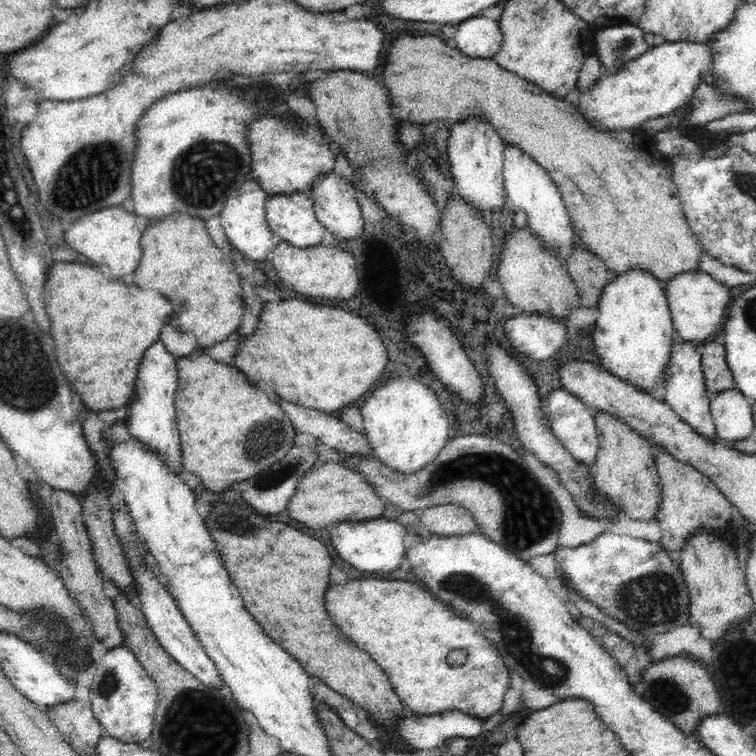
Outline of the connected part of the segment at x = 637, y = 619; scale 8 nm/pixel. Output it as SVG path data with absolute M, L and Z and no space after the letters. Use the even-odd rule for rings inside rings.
M602 534L576 548L558 547L553 555L558 565L557 579L565 580L569 588L573 588L586 602L595 604L602 612L632 630L650 635L662 634L689 622L689 598L684 577L660 543L618 534Z

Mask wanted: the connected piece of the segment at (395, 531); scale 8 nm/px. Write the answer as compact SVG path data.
M380 518L380 520L367 520L352 522L344 520L344 522L336 522L332 525L336 526L332 530L332 542L338 556L354 566L360 572L370 572L370 574L386 574L386 572L394 572L400 568L400 564L404 564L404 556L406 556L406 544L404 536L408 534L406 528L398 522Z

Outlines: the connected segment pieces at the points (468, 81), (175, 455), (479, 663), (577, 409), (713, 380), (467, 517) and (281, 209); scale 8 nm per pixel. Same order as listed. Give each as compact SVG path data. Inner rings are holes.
M400 36L392 42L390 46L390 54L386 58L384 64L384 72L382 72L381 84L384 85L390 97L390 105L392 105L392 113L403 122L415 122L416 124L428 124L429 122L464 122L468 118L483 118L487 120L493 128L496 129L498 136L506 143L513 142L518 148L521 148L528 156L531 156L544 170L550 175L554 184L563 197L566 209L575 226L575 232L582 244L586 245L600 259L604 266L608 267L616 277L628 273L633 269L642 269L646 273L650 273L654 279L666 284L672 281L678 274L688 273L699 270L700 256L703 253L699 240L695 238L686 221L679 195L677 194L676 185L673 184L672 164L662 156L654 147L653 137L648 135L641 127L632 128L632 130L600 130L599 126L595 126L595 120L584 118L579 112L575 103L572 103L570 97L564 98L560 96L550 96L544 92L539 86L516 76L508 70L504 70L492 58L468 58L464 56L457 48L451 48L446 42L436 36Z
M158 340L148 354L144 354L144 360L140 364L140 374L136 380L136 392L129 399L127 419L125 420L129 434L141 440L153 452L165 462L173 472L183 468L183 460L180 452L180 432L176 428L175 394L178 388L177 359Z
M378 578L351 580L346 586L336 586L326 594L326 608L330 618L336 622L336 627L360 650L372 656L376 664L380 664L404 710L408 710L408 716L426 717L460 711L468 717L484 720L500 712L504 694L511 684L510 672L504 659L486 638L482 638L469 620L432 598L420 585ZM456 648L466 650L468 660L462 665L451 666L446 658Z
M558 388L552 390L548 396L548 418L549 428L572 458L590 466L595 461L599 449L595 412L565 388Z
M718 342L700 343L701 365L704 373L705 389L710 396L735 388L733 376L726 360L726 348Z
M454 504L424 509L420 526L424 526L429 534L439 536L466 536L477 532L477 524L471 512Z
M307 191L288 195L272 195L266 204L267 222L273 236L296 248L320 245L323 227L314 211L315 202Z

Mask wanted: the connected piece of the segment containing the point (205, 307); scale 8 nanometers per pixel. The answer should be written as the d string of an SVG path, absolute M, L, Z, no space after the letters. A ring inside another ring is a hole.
M182 212L154 220L142 234L144 256L136 268L134 284L150 286L170 298L176 306L172 324L180 332L190 333L207 350L240 328L245 302L238 273L230 268L231 257L215 246L205 226L205 220Z

